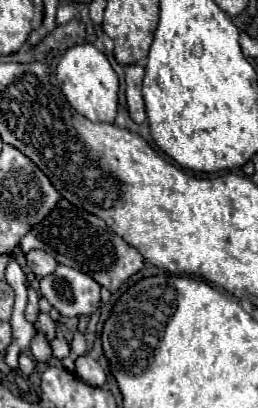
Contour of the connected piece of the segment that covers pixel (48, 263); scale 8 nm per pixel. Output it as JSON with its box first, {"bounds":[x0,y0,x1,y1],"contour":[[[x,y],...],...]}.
{"bounds":[26,249,58,277],"contour":[[[40,249],[30,251],[30,253],[26,255],[26,265],[36,273],[36,277],[50,275],[50,273],[58,267],[56,259],[52,259],[52,255],[48,255],[46,251],[40,251]]]}

